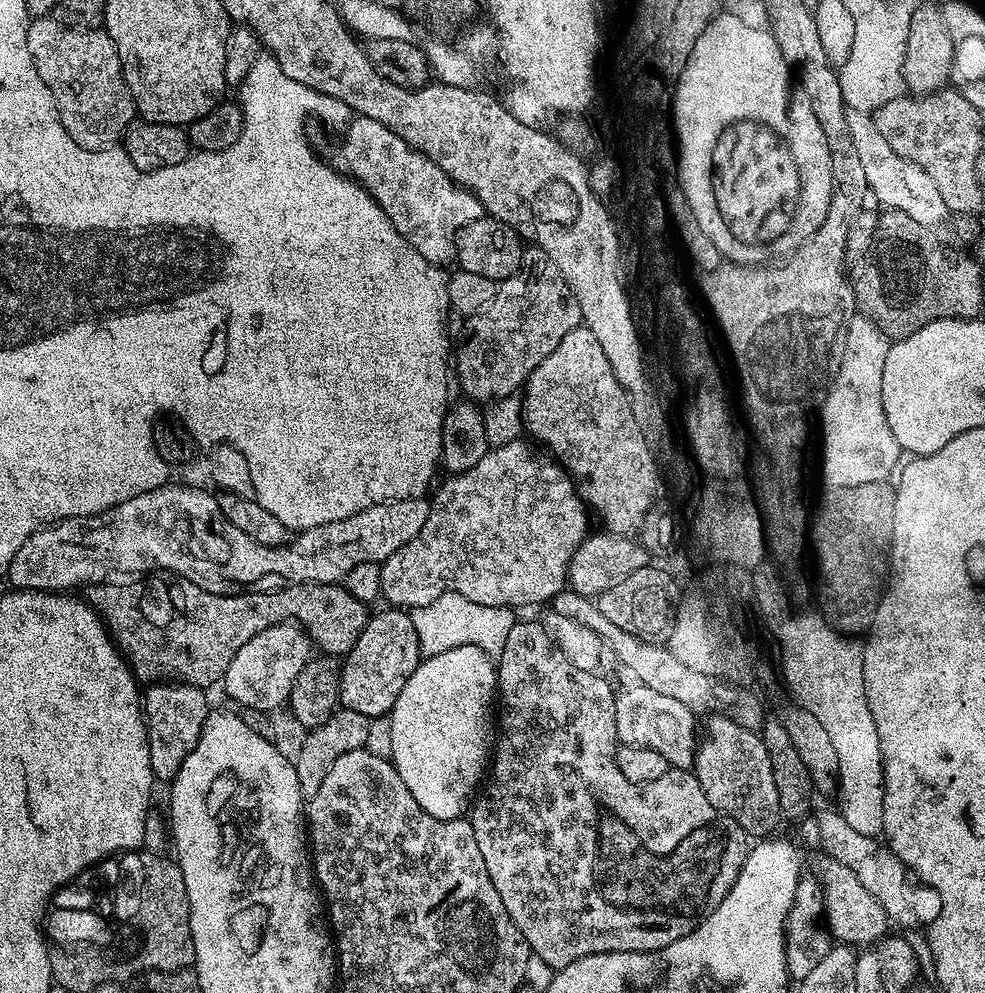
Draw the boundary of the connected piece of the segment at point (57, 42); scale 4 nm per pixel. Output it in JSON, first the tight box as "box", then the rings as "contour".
{"box":[28,18,136,150],"contour":[[[36,18],[28,25],[28,49],[42,82],[46,82],[50,90],[56,113],[60,115],[60,125],[66,129],[68,137],[78,146],[93,150],[115,145],[136,116],[136,104],[128,93],[118,50],[107,32],[68,28],[51,18]]]}

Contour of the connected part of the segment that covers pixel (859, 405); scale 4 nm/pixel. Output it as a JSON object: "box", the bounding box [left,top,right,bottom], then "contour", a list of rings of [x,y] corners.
{"box":[818,314,902,489],"contour":[[[853,314],[848,319],[846,342],[842,350],[840,365],[836,367],[836,374],[832,377],[832,385],[828,388],[828,394],[824,397],[824,403],[818,409],[818,424],[820,420],[820,476],[824,479],[823,487],[825,489],[857,486],[866,482],[878,482],[879,480],[887,481],[891,477],[891,472],[893,471],[893,475],[901,463],[900,456],[902,457],[902,449],[898,446],[898,442],[894,438],[894,433],[891,432],[890,426],[886,422],[886,414],[882,410],[882,365],[886,362],[889,343],[888,337],[882,334],[882,330],[878,330],[878,326],[874,326],[874,322],[870,322],[870,318]]]}

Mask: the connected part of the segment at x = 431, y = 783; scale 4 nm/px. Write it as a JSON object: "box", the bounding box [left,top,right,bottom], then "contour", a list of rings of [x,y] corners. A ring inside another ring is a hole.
{"box":[387,646,497,820],"contour":[[[458,646],[454,650],[446,650],[442,654],[434,654],[421,659],[414,674],[410,674],[410,678],[406,678],[406,686],[402,686],[402,694],[398,694],[392,711],[387,717],[390,722],[390,750],[392,751],[390,759],[398,770],[402,782],[406,782],[406,790],[410,790],[410,794],[414,794],[414,802],[418,802],[418,806],[422,806],[422,810],[426,810],[426,814],[439,820],[458,820],[469,811],[470,805],[485,779],[486,769],[490,764],[490,753],[494,748],[494,701],[497,696],[496,664],[493,657],[478,650],[478,646]]]}

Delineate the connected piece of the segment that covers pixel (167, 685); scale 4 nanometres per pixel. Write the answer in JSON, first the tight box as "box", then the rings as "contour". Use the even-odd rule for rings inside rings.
{"box":[142,682,210,782],"contour":[[[152,682],[148,689],[146,687],[143,689],[142,707],[148,735],[150,766],[152,775],[157,781],[171,782],[178,774],[182,762],[186,762],[190,750],[198,746],[202,726],[210,711],[208,695],[209,693],[203,688],[179,682]]]}

